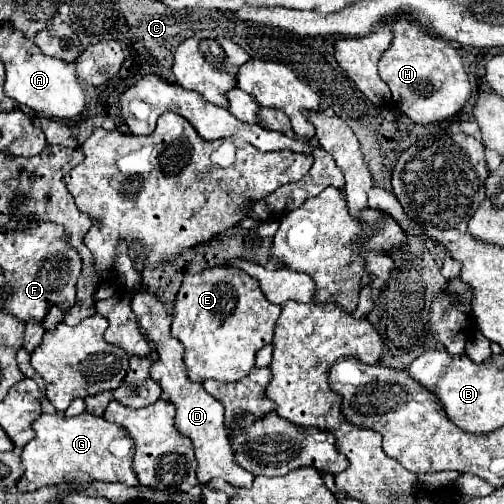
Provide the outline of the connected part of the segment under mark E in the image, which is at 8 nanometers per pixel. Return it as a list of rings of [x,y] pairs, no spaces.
[[[215,266],[197,274],[187,274],[175,300],[171,334],[185,346],[183,362],[187,366],[189,380],[203,382],[207,378],[219,382],[237,382],[255,368],[255,352],[273,342],[275,326],[281,314],[281,306],[267,302],[257,280],[239,268]]]

